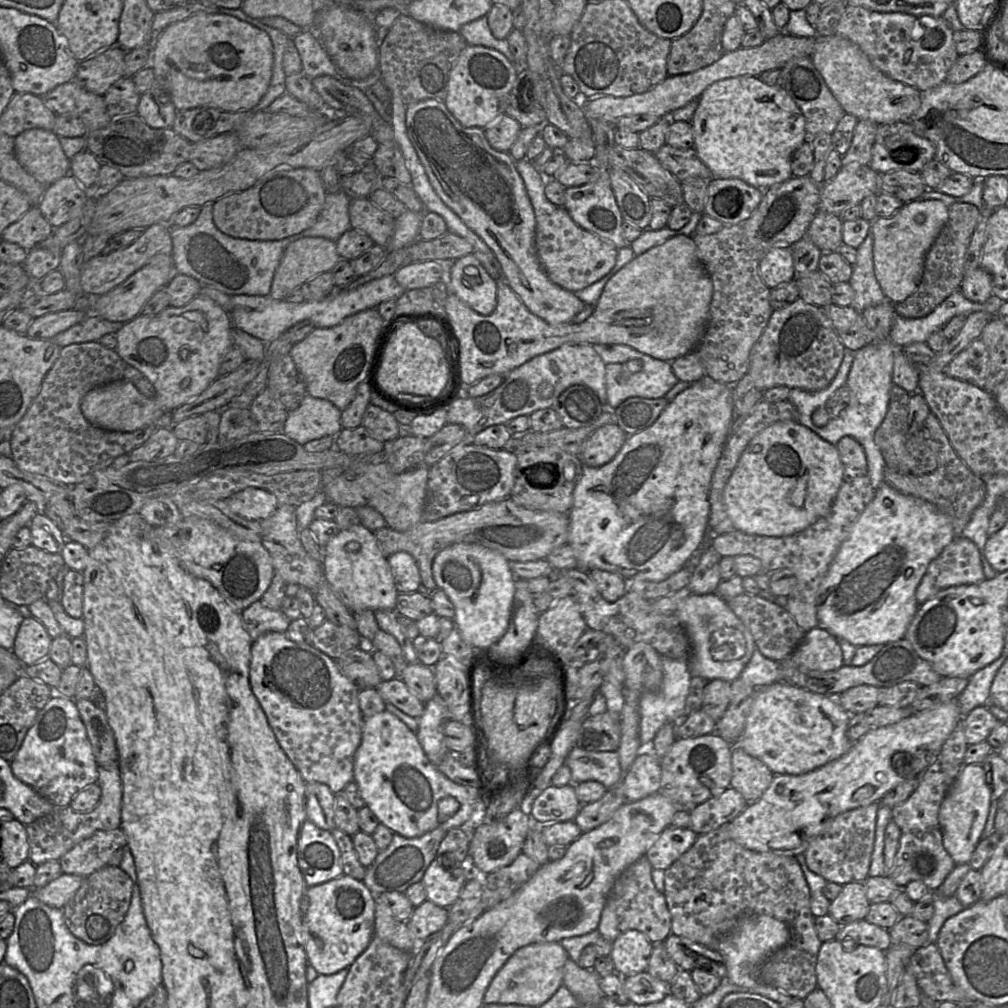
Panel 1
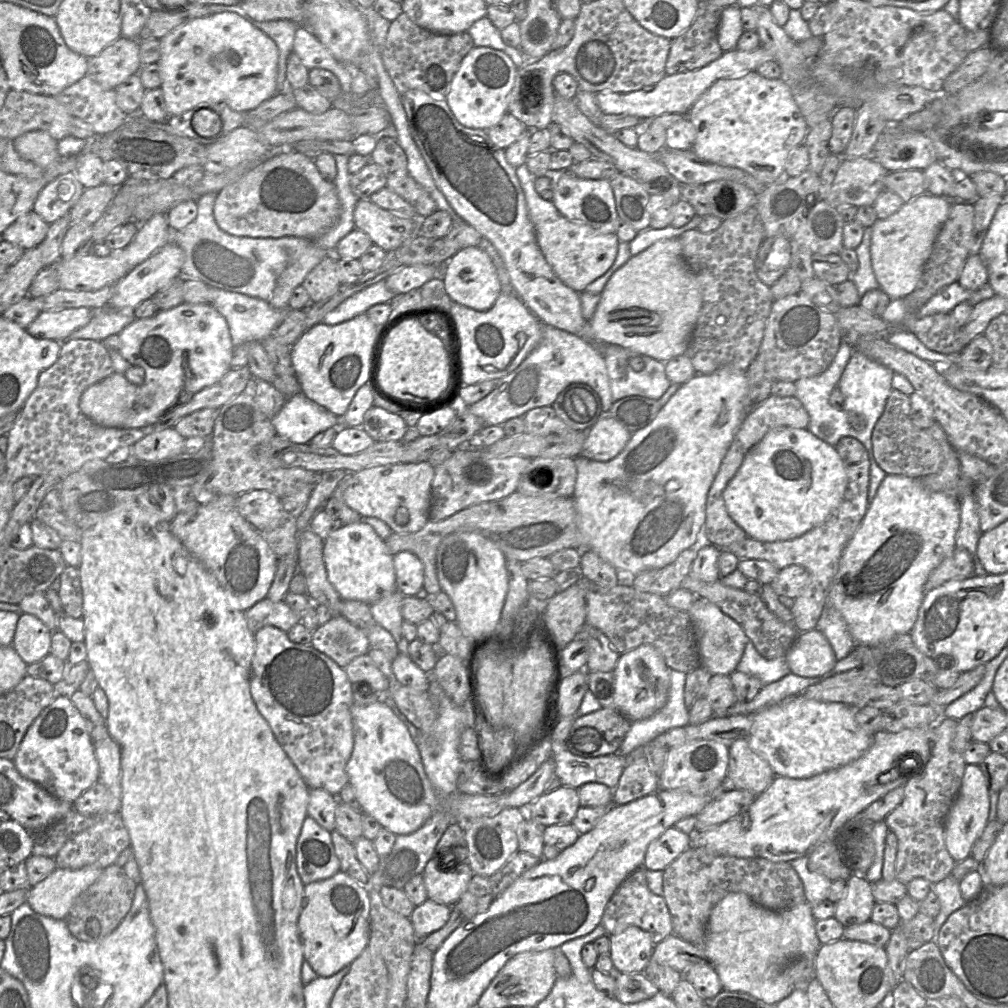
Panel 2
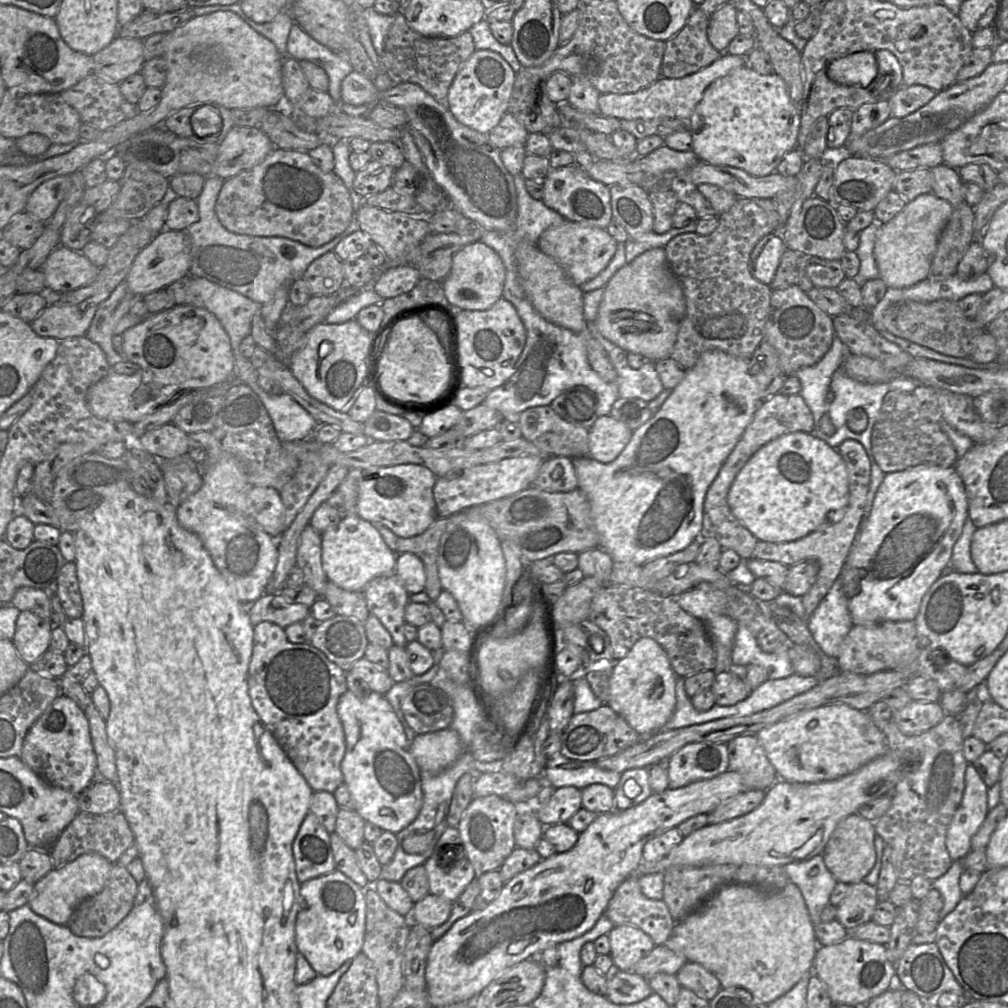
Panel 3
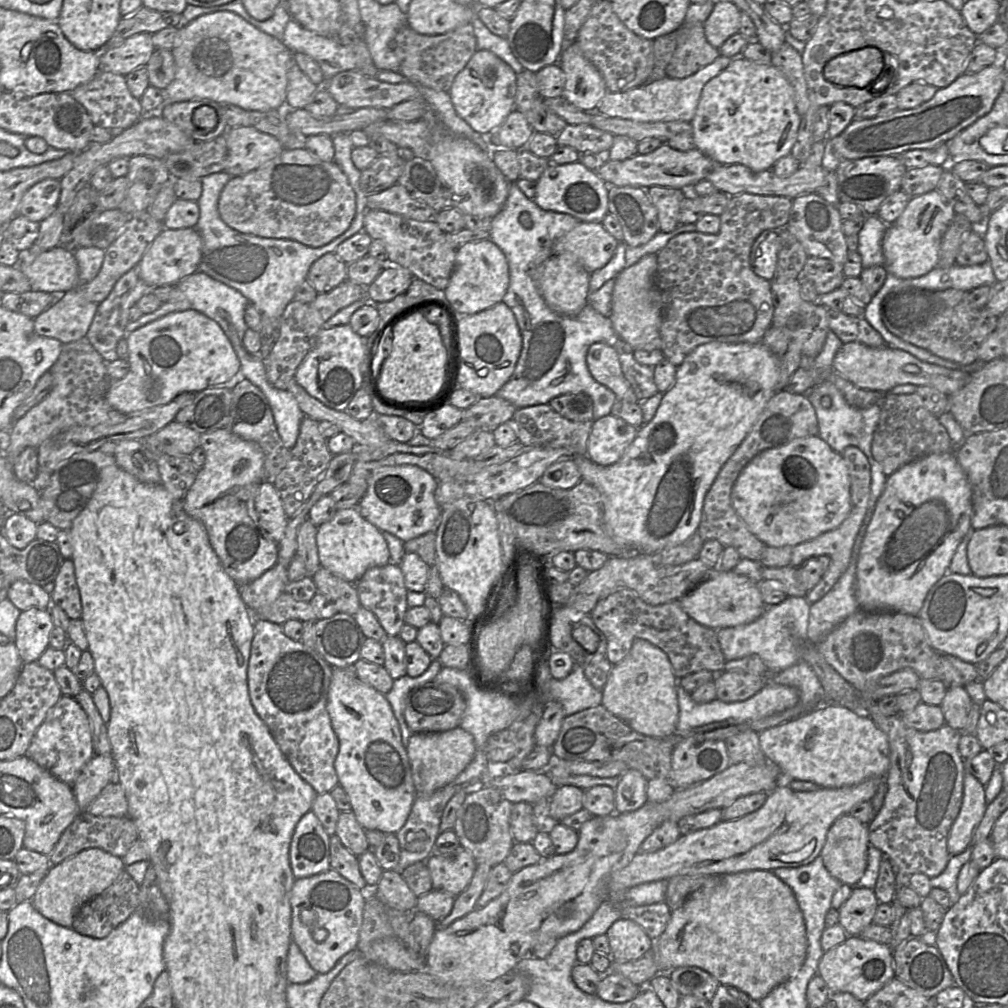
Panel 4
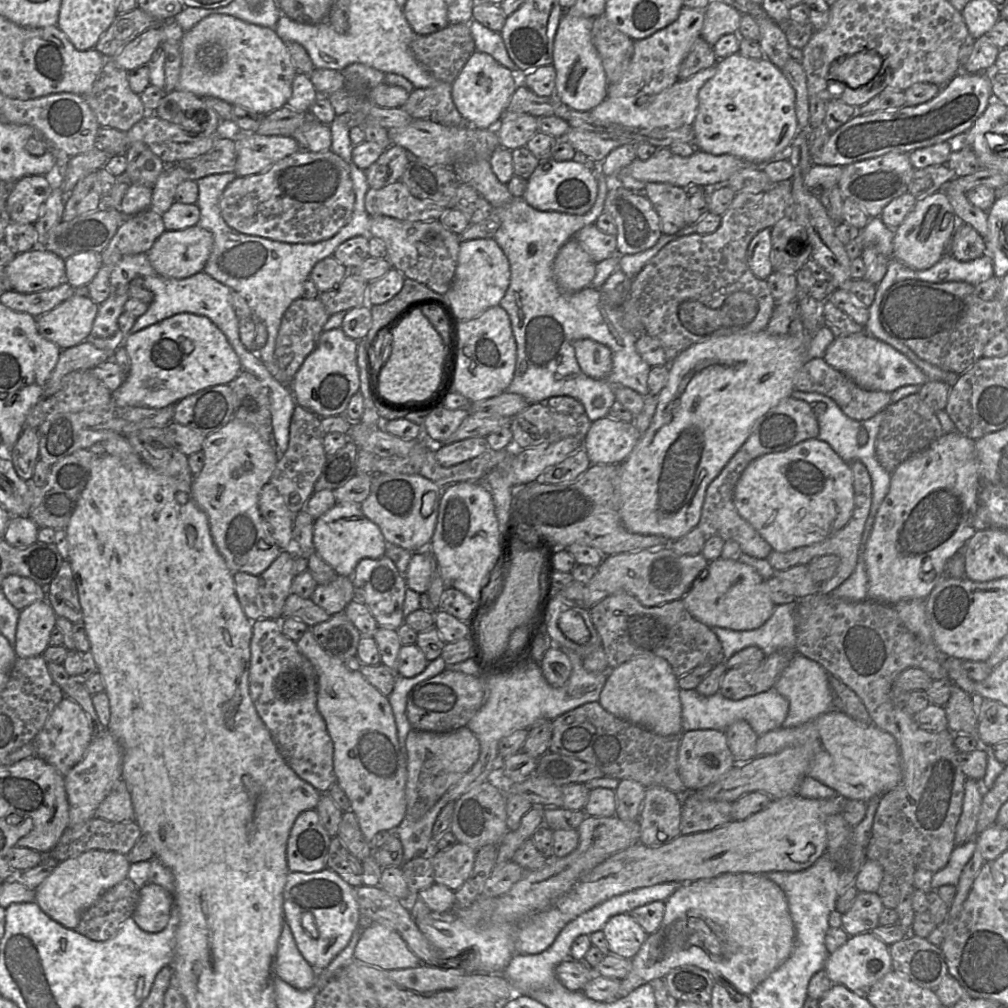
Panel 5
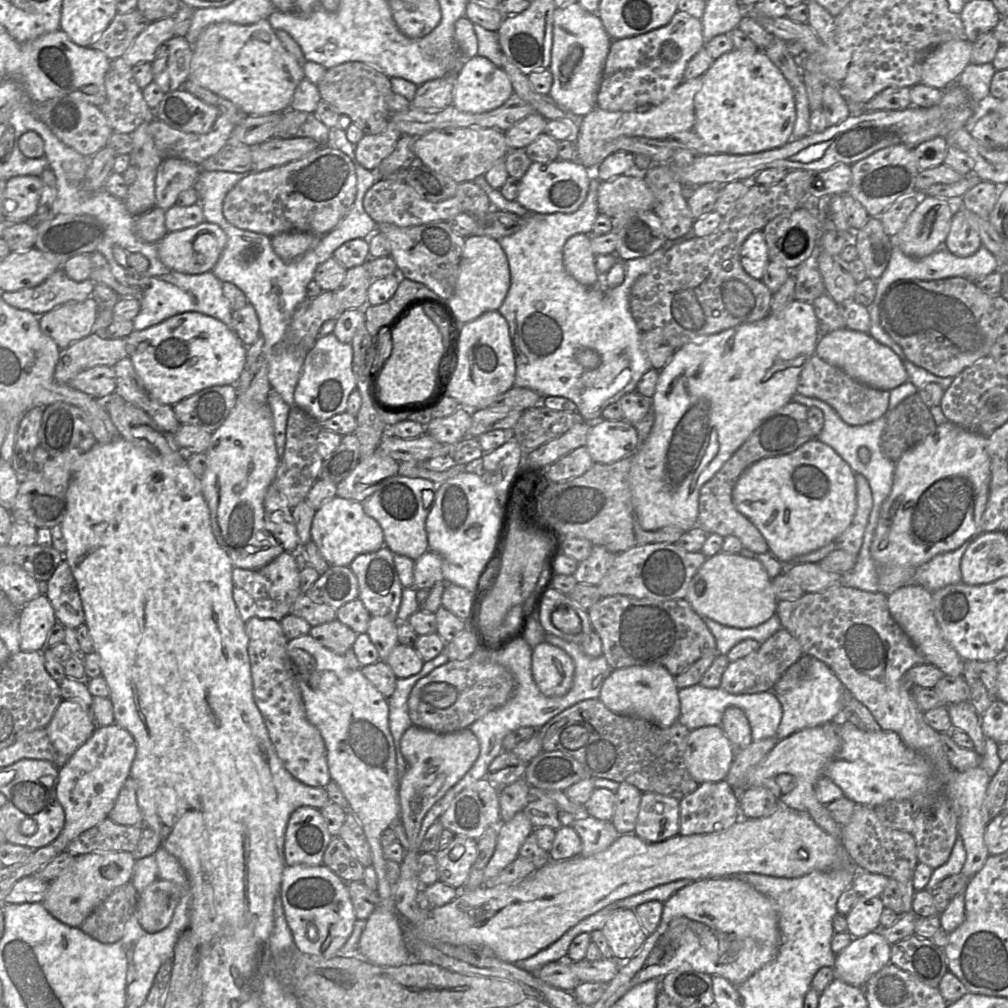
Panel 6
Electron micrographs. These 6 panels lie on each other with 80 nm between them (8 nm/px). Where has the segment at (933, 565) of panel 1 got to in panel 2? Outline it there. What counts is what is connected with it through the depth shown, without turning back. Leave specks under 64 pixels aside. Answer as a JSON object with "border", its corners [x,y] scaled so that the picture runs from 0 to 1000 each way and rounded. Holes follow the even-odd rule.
{"border":[[[948,544],[945,550],[938,554],[922,570],[918,587],[929,583],[941,575],[955,575],[967,571],[965,555],[958,545]]]}

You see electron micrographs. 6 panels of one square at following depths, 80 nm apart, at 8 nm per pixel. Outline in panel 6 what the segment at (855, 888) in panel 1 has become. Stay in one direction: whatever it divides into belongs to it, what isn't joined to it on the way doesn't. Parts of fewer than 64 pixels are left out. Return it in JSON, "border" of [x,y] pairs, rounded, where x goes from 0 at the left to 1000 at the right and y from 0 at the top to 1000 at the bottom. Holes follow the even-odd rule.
{"border":[[[852,889],[849,897],[839,908],[840,925],[846,931],[852,931],[872,923],[874,921],[873,911],[877,901],[872,890]]]}

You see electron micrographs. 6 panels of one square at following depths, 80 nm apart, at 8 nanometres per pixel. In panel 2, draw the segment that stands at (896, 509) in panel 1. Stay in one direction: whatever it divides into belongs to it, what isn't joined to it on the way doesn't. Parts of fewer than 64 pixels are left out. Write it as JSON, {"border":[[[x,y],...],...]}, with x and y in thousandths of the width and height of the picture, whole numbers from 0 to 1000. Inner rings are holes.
{"border":[[[880,470],[862,499],[852,523],[839,541],[826,572],[819,600],[830,605],[849,639],[875,641],[906,623],[923,568],[948,545],[952,498],[936,488],[919,486],[912,475]]]}

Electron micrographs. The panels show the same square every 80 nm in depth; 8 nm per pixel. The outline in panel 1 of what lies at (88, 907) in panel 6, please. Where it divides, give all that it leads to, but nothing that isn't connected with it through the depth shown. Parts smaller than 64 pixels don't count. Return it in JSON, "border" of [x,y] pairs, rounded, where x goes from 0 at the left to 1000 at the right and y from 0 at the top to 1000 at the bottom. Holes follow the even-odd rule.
{"border":[[[61,866],[47,878],[31,882],[31,887],[50,900],[62,902],[78,882],[83,871],[78,868]]]}

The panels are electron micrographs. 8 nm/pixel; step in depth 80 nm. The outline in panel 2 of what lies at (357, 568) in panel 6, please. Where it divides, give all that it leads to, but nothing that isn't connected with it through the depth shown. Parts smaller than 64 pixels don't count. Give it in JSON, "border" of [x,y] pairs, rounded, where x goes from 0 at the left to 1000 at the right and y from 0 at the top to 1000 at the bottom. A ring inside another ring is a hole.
{"border":[[[392,585],[367,599],[367,605],[373,618],[388,628],[397,648],[406,650],[406,637],[399,627],[401,616],[398,609],[398,597],[401,590]]]}

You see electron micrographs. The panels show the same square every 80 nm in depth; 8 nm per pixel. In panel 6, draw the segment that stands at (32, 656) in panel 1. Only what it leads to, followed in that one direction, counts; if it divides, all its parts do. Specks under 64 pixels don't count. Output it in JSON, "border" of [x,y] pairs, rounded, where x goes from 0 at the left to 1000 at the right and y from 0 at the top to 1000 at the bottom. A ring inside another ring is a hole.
{"border":[[[40,589],[20,604],[20,646],[42,647],[47,643],[50,624],[57,617],[54,604],[46,590]]]}

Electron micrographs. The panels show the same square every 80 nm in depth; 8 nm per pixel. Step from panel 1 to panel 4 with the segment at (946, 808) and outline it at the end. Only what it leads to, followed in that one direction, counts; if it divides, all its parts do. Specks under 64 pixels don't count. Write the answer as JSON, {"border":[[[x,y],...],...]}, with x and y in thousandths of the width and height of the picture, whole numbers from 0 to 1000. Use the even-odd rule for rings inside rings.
{"border":[[[957,766],[954,799],[939,833],[942,849],[952,847],[964,838],[965,827],[978,801],[977,780],[964,768]]]}

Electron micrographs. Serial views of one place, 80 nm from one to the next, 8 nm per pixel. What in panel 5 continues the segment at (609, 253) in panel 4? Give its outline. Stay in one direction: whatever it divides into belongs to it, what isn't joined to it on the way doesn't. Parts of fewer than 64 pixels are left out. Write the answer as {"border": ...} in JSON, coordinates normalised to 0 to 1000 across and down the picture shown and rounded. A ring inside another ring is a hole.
{"border":[[[590,222],[579,224],[567,236],[574,240],[590,261],[612,250],[611,234],[597,230]]]}

